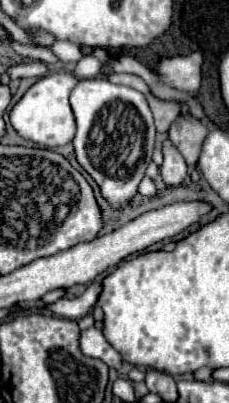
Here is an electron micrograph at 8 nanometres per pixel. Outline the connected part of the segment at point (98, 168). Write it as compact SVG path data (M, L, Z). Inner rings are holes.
M81 79L69 97L77 133L73 147L81 167L97 181L103 197L113 207L123 207L137 193L155 147L155 125L145 97L107 79Z

